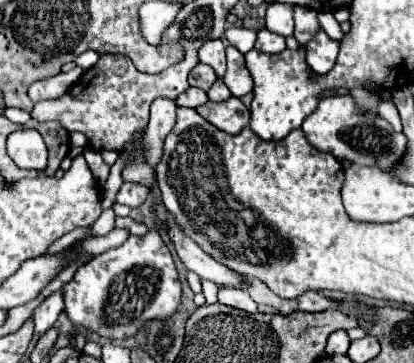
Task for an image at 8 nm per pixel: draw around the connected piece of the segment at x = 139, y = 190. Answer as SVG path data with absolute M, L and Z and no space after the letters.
M123 183L117 193L117 203L139 207L145 203L147 197L149 197L149 187L143 187L141 183Z

